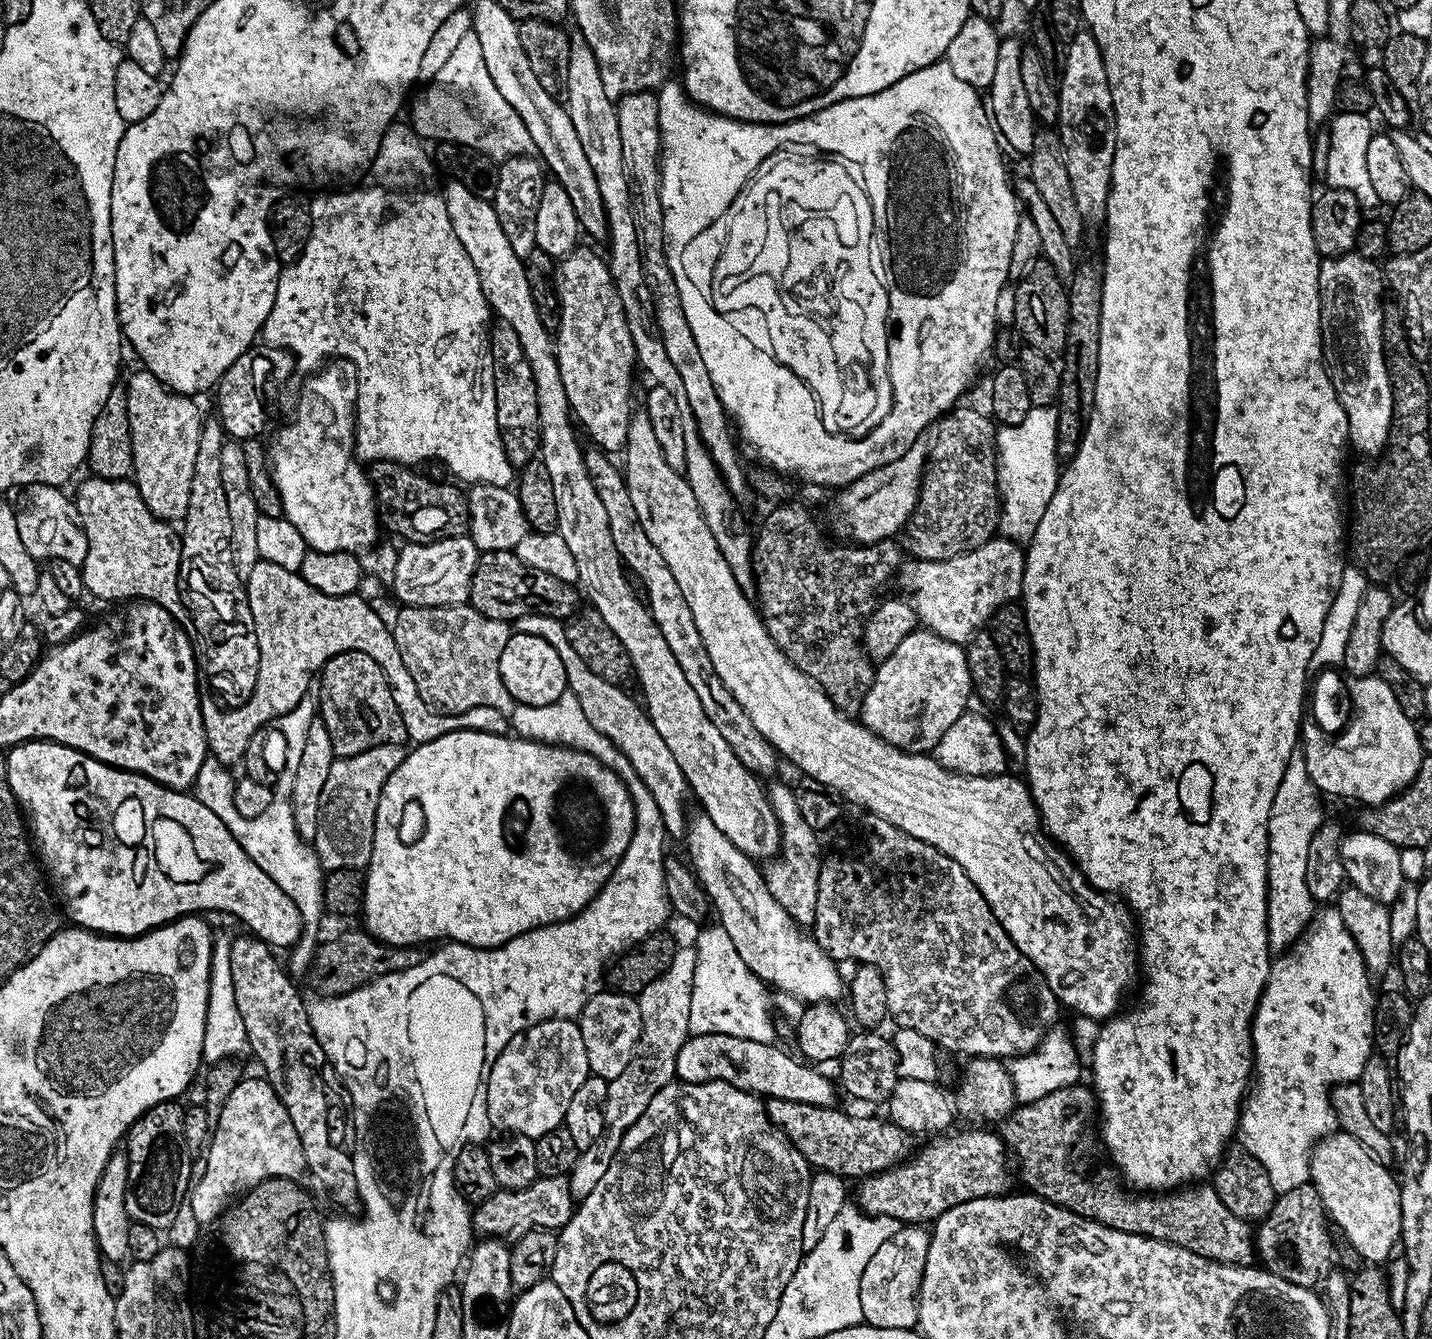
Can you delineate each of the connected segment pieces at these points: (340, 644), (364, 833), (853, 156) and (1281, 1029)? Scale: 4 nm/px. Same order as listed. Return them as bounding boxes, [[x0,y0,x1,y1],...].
[[201,566,509,766],[314,744,405,873],[656,62,1021,490],[1238,906,1378,1194]]

